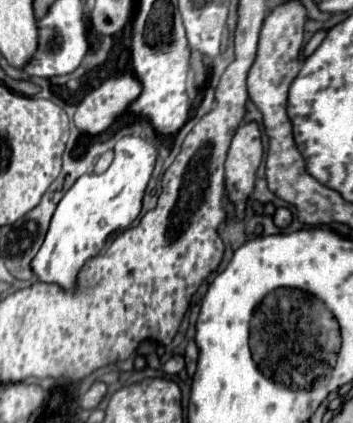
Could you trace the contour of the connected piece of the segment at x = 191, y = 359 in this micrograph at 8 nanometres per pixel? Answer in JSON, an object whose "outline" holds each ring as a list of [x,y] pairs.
{"outline":[[[189,341],[189,345],[187,345],[185,363],[187,363],[187,375],[193,377],[195,375],[195,365],[197,365],[197,347],[195,347],[193,341]]]}

